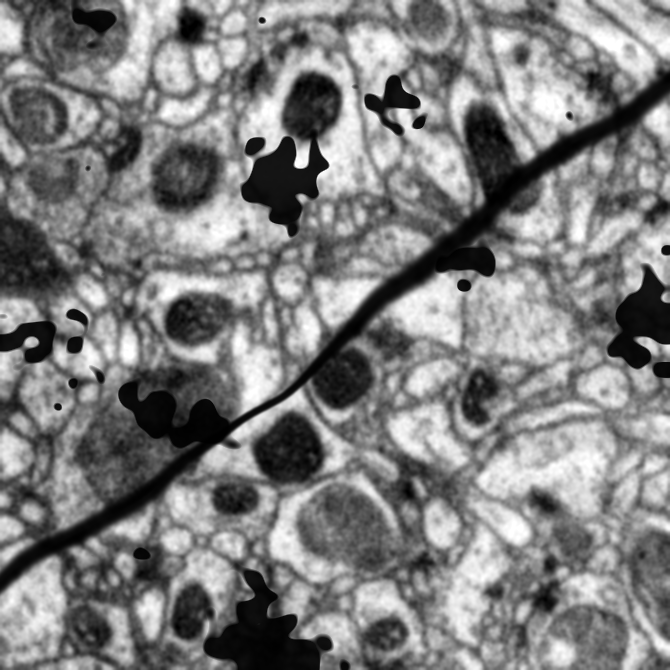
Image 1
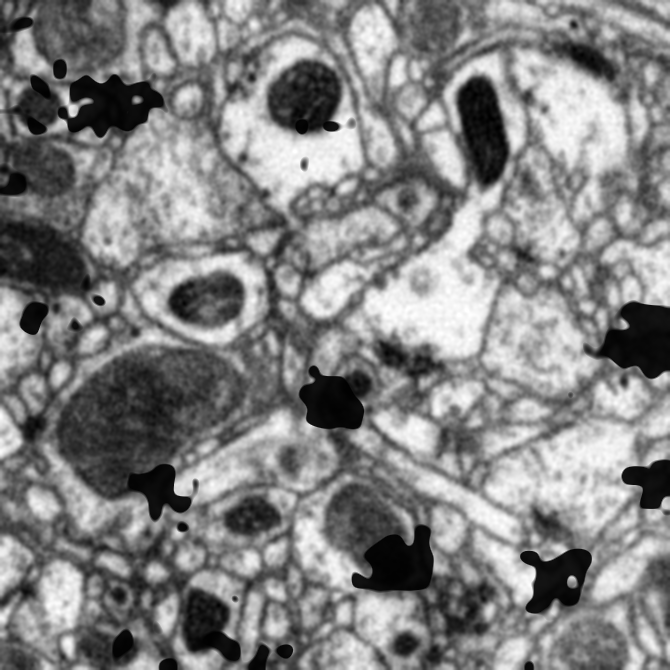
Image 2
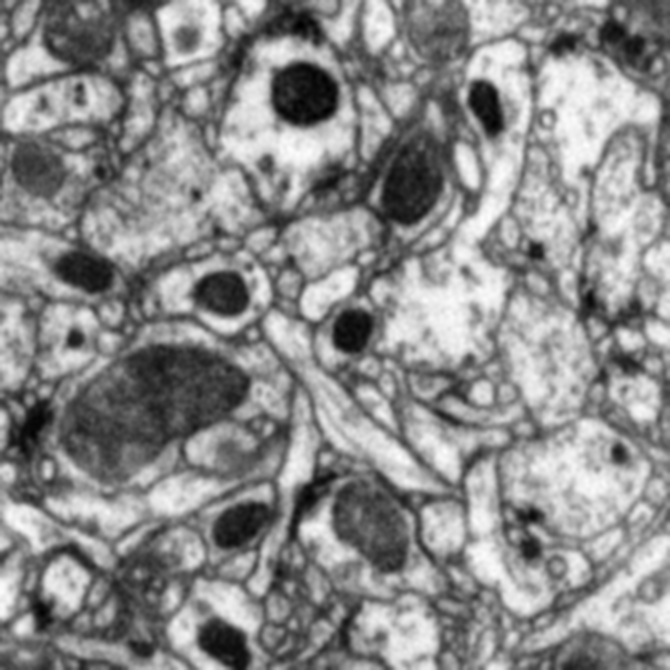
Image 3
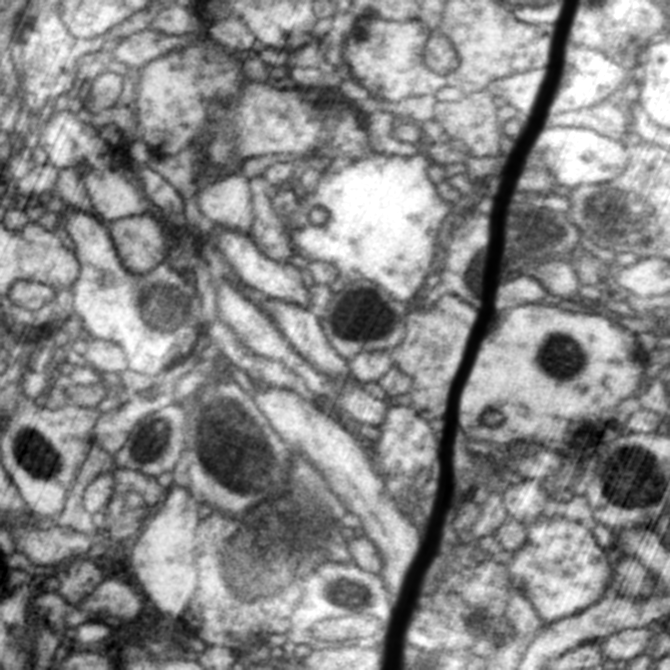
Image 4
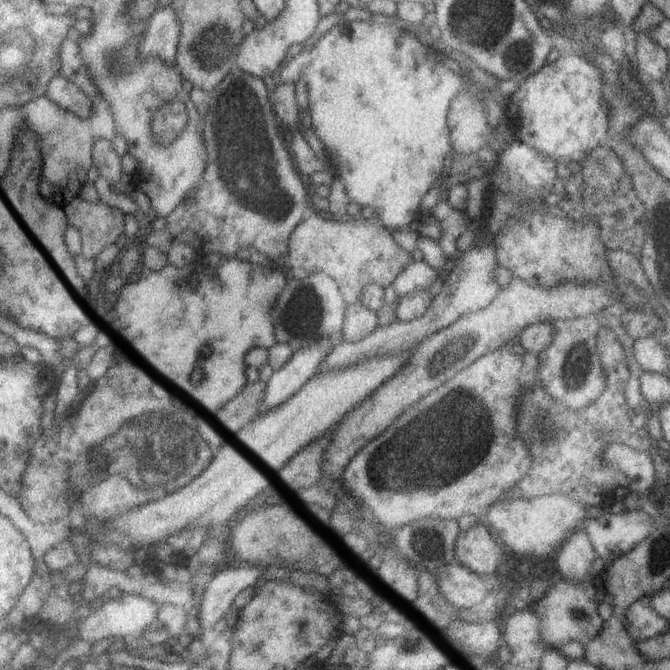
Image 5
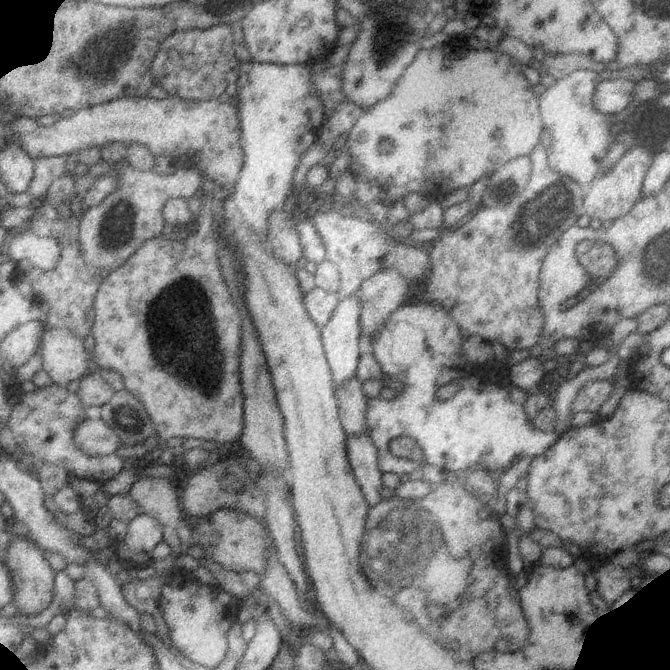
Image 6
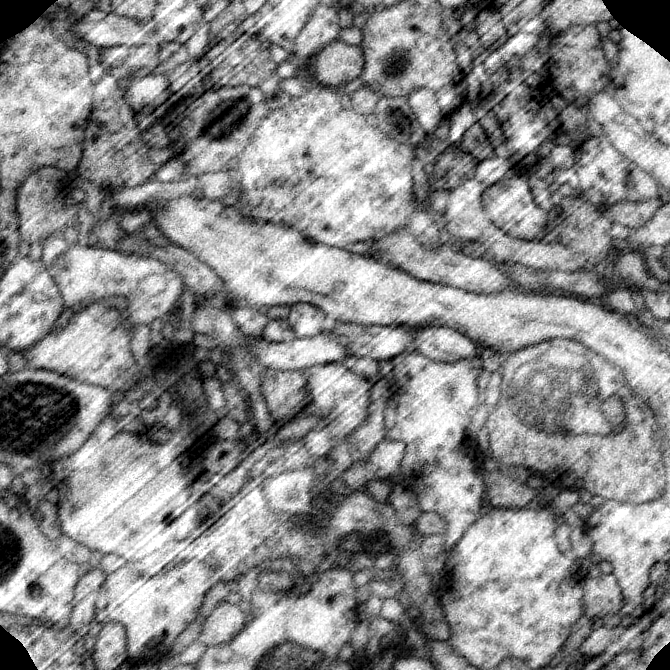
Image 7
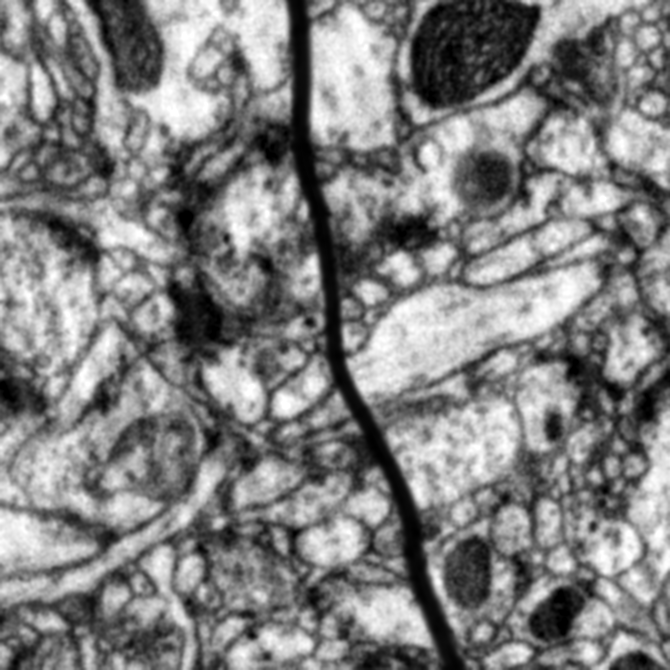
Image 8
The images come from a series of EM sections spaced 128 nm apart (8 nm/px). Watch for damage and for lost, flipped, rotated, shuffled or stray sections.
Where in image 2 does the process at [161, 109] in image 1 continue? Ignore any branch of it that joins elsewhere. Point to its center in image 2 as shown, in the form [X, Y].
[189, 100]

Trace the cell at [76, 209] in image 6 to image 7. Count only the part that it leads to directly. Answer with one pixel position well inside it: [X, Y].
[241, 61]

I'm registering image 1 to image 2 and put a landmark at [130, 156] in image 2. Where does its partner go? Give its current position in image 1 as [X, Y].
[136, 164]

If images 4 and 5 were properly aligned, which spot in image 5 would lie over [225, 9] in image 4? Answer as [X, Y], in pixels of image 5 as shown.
[13, 439]

